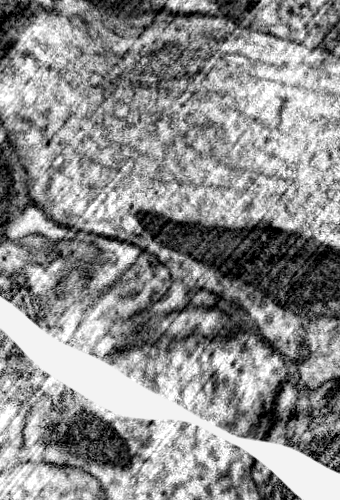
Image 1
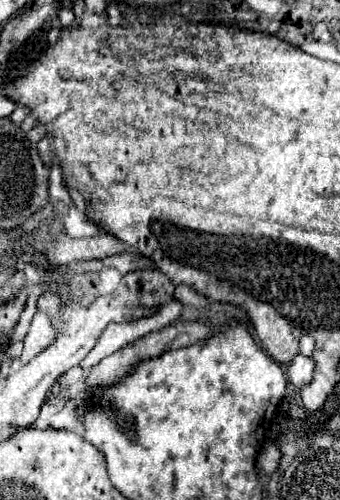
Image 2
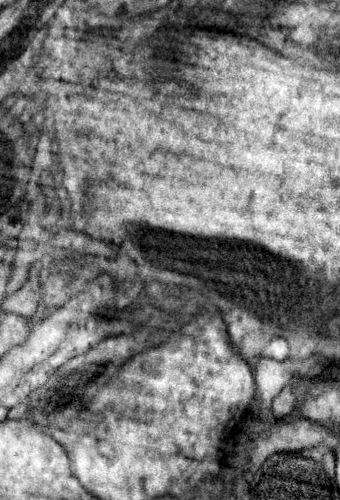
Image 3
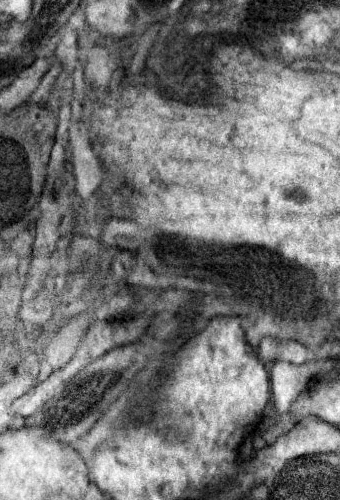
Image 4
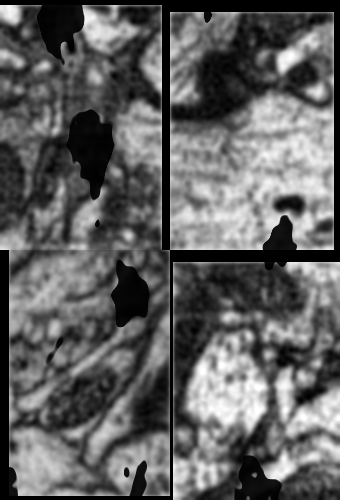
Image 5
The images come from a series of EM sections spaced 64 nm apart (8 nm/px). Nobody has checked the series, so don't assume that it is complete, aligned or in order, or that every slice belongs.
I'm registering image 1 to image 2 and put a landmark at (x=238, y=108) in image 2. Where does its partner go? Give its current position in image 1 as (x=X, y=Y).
(x=223, y=94)

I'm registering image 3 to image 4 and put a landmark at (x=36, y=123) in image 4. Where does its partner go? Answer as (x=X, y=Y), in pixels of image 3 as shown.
(x=23, y=115)

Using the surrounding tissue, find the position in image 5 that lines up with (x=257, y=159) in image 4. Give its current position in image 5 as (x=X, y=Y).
(x=250, y=170)

